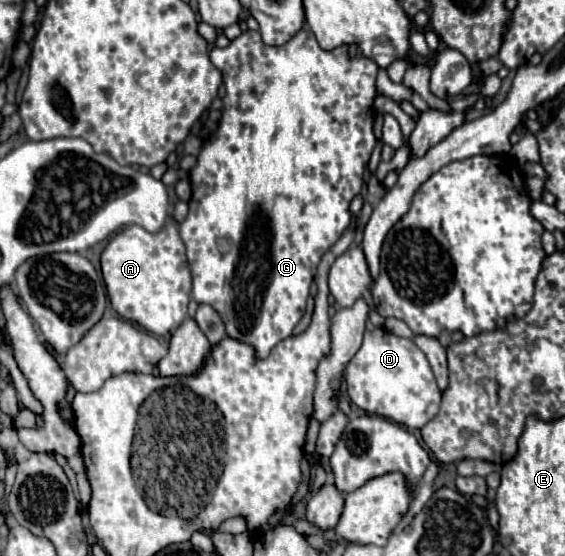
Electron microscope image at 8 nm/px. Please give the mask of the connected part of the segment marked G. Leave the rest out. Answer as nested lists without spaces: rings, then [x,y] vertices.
[[[301,29],[293,39],[289,39],[281,47],[265,45],[259,31],[243,31],[237,39],[233,39],[225,49],[213,47],[211,63],[221,71],[223,85],[225,85],[225,97],[223,97],[223,117],[219,121],[219,129],[203,143],[203,149],[197,157],[197,165],[189,171],[189,181],[193,195],[189,199],[189,215],[179,225],[179,235],[187,247],[187,261],[193,275],[193,299],[197,303],[207,303],[219,311],[219,315],[225,321],[227,335],[233,339],[241,339],[245,343],[251,343],[257,351],[257,357],[267,357],[269,351],[283,339],[287,339],[295,325],[305,315],[305,303],[309,297],[309,287],[315,277],[315,269],[323,257],[325,251],[329,251],[331,245],[343,235],[343,231],[351,225],[351,211],[349,203],[355,195],[361,193],[363,187],[363,173],[365,165],[369,163],[369,157],[375,147],[375,135],[373,135],[373,99],[377,95],[375,79],[377,79],[377,63],[373,59],[355,55],[349,57],[349,47],[339,45],[333,51],[325,51],[319,47],[315,35],[309,29]]]

